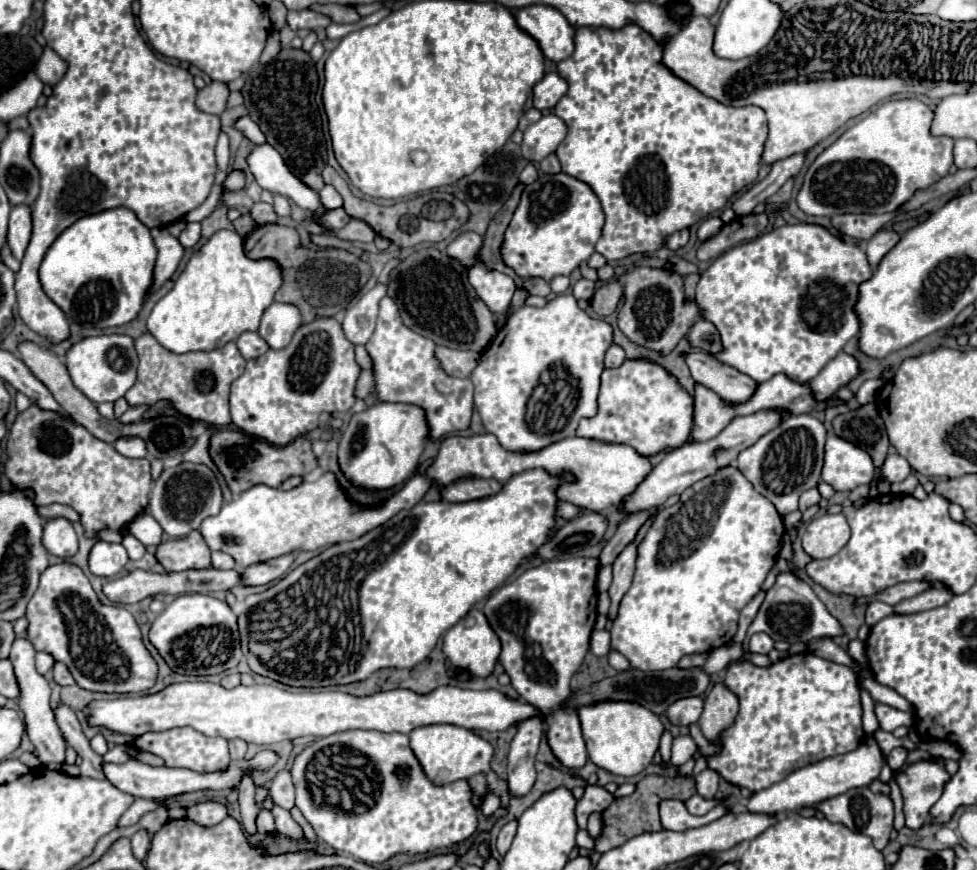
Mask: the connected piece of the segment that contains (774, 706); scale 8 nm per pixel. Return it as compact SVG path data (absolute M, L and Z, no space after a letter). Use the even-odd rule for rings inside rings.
M811 652L787 656L769 666L755 666L751 662L731 664L727 668L725 686L739 698L739 716L735 724L721 734L721 754L709 756L709 768L719 772L727 782L759 792L807 764L819 762L829 756L855 750L863 742L861 726L861 698L857 676L851 668L823 660Z

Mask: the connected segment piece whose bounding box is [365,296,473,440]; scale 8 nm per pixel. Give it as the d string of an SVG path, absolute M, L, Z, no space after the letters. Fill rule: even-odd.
M383 296L379 302L377 328L371 340L365 344L375 372L375 396L377 402L403 402L423 408L429 426L429 440L441 440L453 432L467 430L473 416L473 384L445 374L441 362L435 356L435 344L421 334L405 328L399 308L393 298Z

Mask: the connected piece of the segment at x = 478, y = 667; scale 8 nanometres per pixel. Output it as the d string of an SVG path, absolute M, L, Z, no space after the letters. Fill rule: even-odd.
M473 608L459 624L455 624L443 638L443 652L445 656L459 668L469 670L473 676L485 678L493 672L493 666L499 658L501 652L501 642L497 638L497 634L493 632L493 628L489 626L485 614L477 608Z

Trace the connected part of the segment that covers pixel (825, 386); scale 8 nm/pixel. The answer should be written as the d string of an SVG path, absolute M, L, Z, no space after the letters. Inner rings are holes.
M839 352L811 382L807 382L815 400L831 398L841 386L849 384L859 372L859 360L847 352Z

